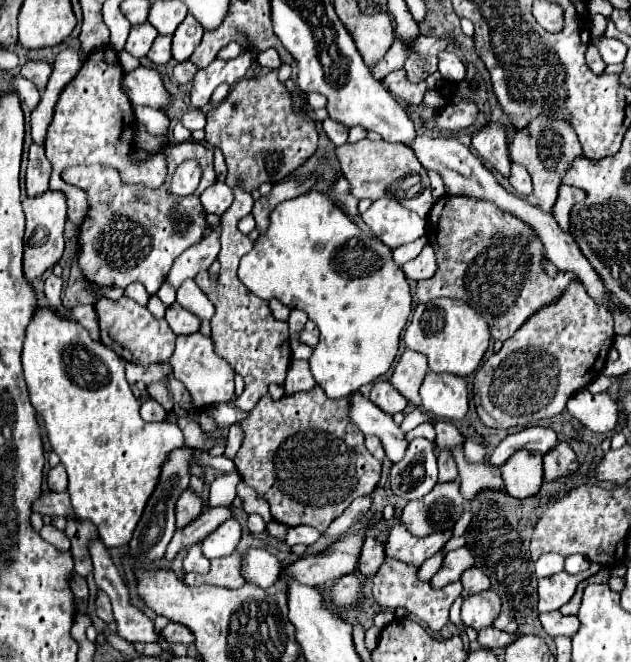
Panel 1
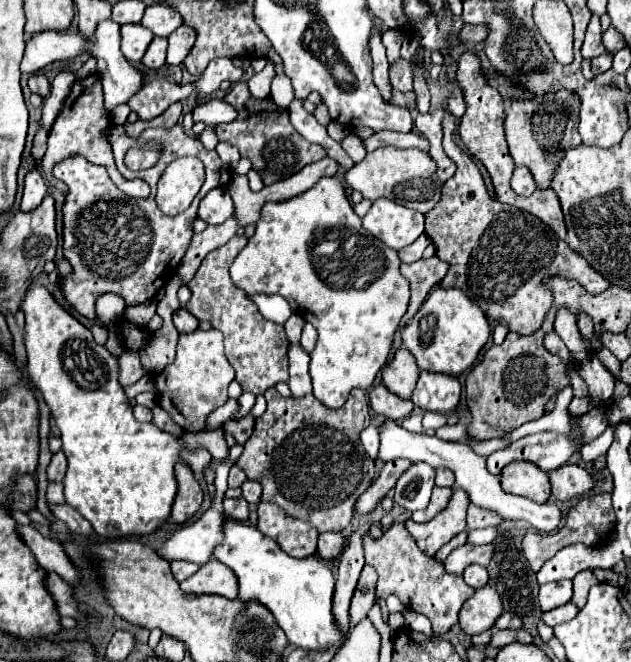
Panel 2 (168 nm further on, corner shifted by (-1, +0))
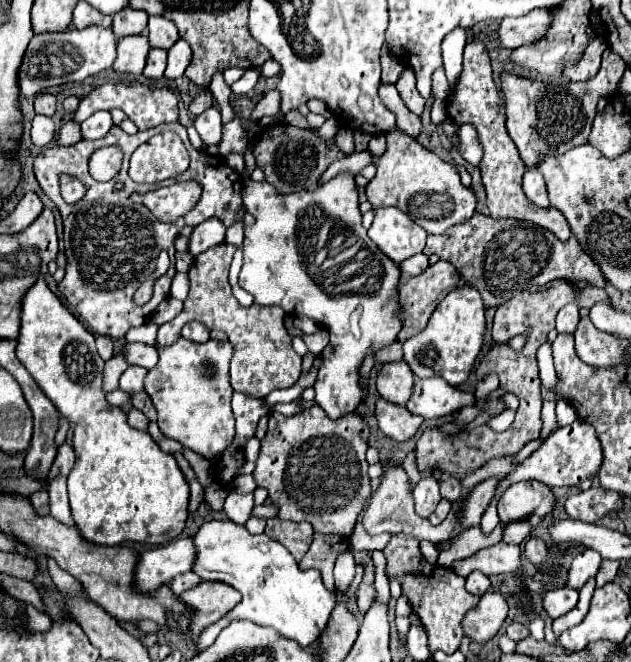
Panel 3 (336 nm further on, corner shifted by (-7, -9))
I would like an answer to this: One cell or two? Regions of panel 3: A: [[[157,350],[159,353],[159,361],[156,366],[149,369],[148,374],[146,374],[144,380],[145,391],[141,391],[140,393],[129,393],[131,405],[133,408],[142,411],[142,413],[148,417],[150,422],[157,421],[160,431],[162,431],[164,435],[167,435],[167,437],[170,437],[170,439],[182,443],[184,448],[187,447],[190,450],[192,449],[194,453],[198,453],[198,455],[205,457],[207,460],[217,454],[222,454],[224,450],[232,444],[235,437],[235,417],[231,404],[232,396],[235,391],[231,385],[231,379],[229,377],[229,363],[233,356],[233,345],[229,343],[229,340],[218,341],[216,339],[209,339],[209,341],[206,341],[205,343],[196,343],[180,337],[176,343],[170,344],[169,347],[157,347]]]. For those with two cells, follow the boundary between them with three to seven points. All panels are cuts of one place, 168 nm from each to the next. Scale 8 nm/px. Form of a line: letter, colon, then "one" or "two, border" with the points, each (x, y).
A: two, border (145, 391), (157, 413), (157, 420)

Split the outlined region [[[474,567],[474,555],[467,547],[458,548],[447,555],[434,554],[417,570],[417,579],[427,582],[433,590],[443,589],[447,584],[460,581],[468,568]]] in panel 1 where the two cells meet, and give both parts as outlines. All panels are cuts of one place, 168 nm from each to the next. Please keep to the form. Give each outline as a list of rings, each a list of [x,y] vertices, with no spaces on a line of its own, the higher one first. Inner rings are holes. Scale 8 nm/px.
[[[467,547],[458,548],[444,555],[444,560],[437,573],[428,583],[433,590],[443,589],[447,584],[460,581],[461,575],[468,568],[474,567],[474,555]]]
[[[442,553],[434,554],[431,556],[431,559],[426,560],[417,570],[417,579],[420,582],[427,582],[431,581],[431,577],[437,573],[439,567],[441,567],[441,563],[444,560],[444,555]]]

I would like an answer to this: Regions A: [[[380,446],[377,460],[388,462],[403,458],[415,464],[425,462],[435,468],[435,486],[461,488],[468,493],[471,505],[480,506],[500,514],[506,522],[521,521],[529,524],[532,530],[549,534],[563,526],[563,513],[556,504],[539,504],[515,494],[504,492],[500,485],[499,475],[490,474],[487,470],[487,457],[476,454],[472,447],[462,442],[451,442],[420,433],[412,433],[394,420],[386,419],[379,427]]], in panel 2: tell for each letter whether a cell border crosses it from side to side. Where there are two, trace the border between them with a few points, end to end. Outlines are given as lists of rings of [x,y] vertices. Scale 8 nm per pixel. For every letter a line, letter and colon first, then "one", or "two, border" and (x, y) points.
A: two, border (435, 469), (438, 466), (447, 467), (454, 475), (453, 484), (455, 486)

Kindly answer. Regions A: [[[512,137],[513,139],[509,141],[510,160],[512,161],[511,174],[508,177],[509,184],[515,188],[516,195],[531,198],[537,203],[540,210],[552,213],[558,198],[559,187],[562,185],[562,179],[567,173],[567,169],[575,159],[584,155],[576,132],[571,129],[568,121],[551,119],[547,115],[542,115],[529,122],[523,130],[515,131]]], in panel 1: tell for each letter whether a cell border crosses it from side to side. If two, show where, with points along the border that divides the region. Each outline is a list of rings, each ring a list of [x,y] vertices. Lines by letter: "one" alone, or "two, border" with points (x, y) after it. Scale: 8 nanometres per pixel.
A: two, border (512, 163), (519, 163), (530, 176), (531, 197)

